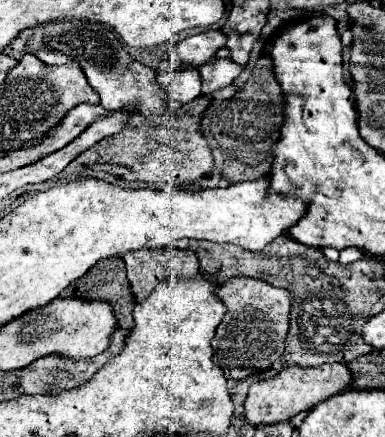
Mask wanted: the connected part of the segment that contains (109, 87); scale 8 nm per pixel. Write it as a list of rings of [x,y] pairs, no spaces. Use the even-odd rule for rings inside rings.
[[[62,20],[56,24],[46,24],[38,28],[30,40],[30,52],[42,62],[52,66],[68,64],[74,60],[82,66],[88,84],[98,92],[100,104],[110,110],[126,110],[132,114],[164,114],[168,108],[166,92],[158,84],[158,74],[154,68],[134,60],[116,32],[112,28],[100,28],[104,24],[88,20]]]

